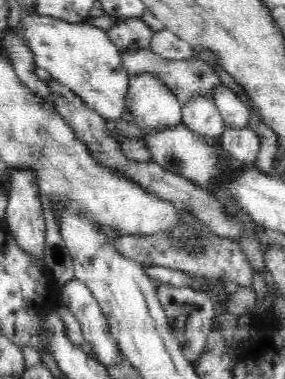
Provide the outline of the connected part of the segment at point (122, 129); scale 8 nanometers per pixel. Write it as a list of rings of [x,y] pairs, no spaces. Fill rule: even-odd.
[[[150,73],[129,76],[126,105],[128,105],[128,114],[122,120],[110,122],[110,127],[116,129],[116,132],[122,137],[138,137],[143,142],[146,136],[149,136],[156,129],[173,127],[183,122],[182,108],[185,104],[180,102],[180,99],[172,90],[168,89],[160,77]]]

